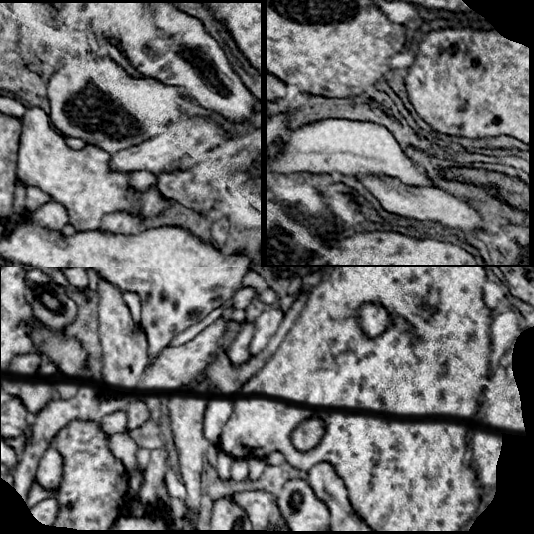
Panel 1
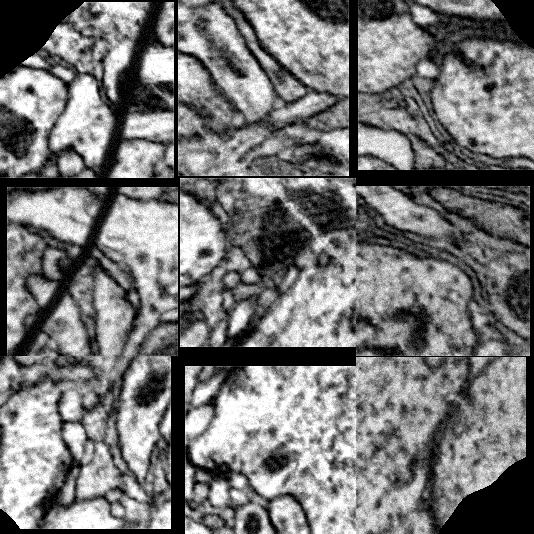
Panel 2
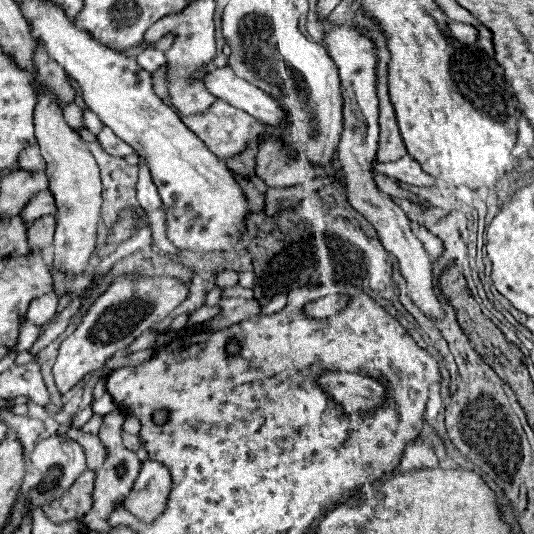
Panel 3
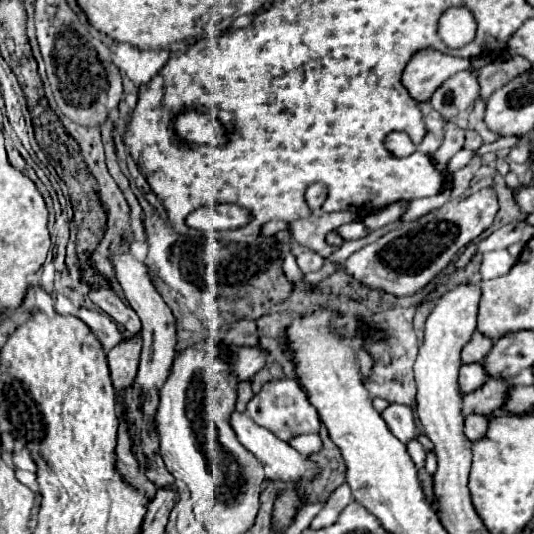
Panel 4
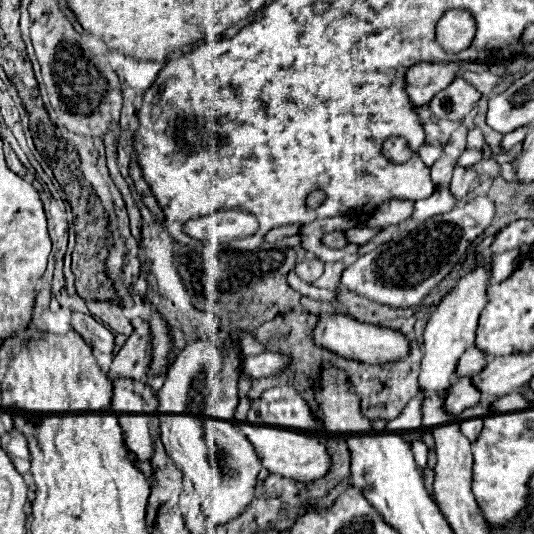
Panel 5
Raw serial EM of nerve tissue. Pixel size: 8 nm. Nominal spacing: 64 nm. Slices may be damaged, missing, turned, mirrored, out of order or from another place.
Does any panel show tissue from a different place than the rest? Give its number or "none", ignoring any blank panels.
none

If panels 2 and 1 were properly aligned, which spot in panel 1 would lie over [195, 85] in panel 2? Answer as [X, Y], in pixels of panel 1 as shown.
[186, 112]

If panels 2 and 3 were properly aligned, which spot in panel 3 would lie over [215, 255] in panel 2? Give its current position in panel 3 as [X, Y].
[230, 246]

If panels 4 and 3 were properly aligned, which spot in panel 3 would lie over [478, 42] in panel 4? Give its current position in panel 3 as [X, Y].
[103, 528]

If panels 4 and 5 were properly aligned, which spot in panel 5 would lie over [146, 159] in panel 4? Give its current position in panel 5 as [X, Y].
[146, 164]

